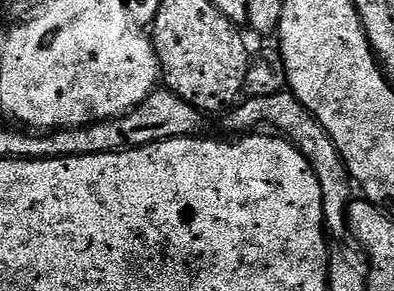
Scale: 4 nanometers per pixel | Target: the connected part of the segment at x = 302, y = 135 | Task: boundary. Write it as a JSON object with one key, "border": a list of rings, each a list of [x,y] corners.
{"border":[[[283,90],[270,97],[243,99],[237,106],[231,107],[225,116],[227,126],[235,128],[235,133],[277,134],[302,149],[304,158],[310,163],[311,170],[314,171],[320,182],[327,233],[331,237],[347,235],[346,209],[349,208],[352,199],[350,173],[347,172],[346,163],[342,161],[341,154],[336,150],[336,146],[330,135],[324,130],[324,126],[320,126],[320,122],[316,122],[313,114],[294,97],[293,92]]]}

